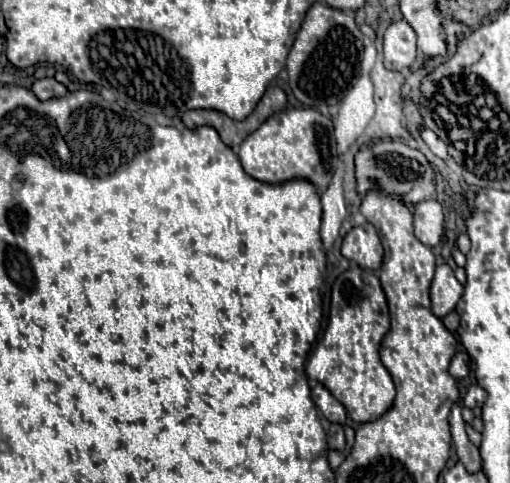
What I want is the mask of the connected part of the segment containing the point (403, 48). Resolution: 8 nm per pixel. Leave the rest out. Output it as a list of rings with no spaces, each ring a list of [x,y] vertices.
[[[402,19],[392,23],[384,33],[384,67],[402,71],[416,61],[416,33]]]

